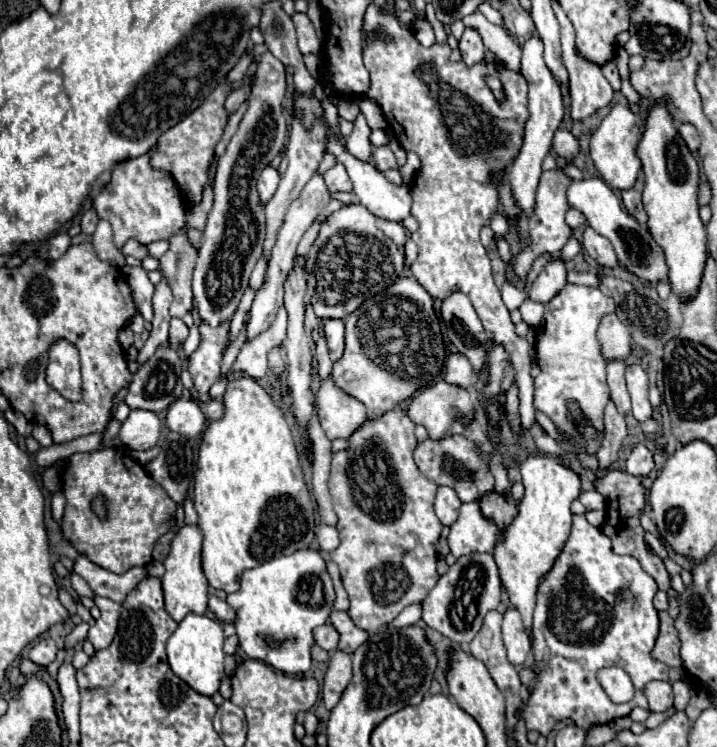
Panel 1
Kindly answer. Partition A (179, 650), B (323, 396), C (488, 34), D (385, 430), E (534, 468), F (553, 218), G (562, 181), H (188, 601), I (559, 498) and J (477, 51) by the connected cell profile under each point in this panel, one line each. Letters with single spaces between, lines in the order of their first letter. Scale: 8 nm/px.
A
B
C
D
E I
F G
H
J

